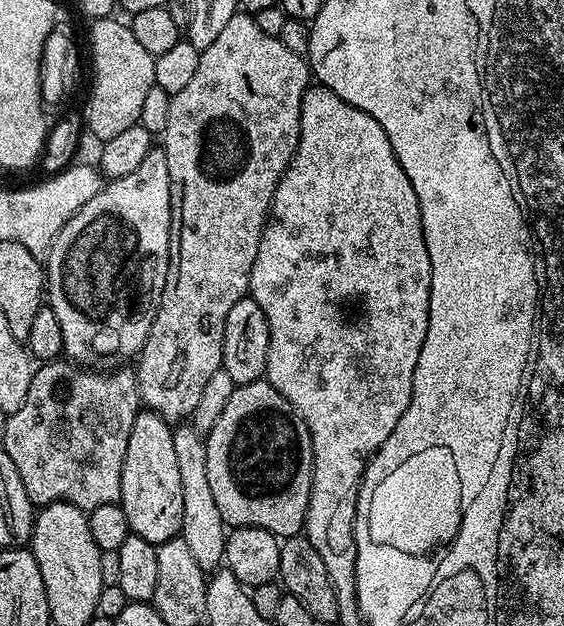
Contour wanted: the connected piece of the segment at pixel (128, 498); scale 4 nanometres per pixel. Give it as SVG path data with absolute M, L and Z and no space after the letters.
M139 412L128 435L128 451L120 479L124 515L128 515L131 534L163 545L179 536L184 523L184 490L180 487L180 467L176 467L174 429L159 413Z

